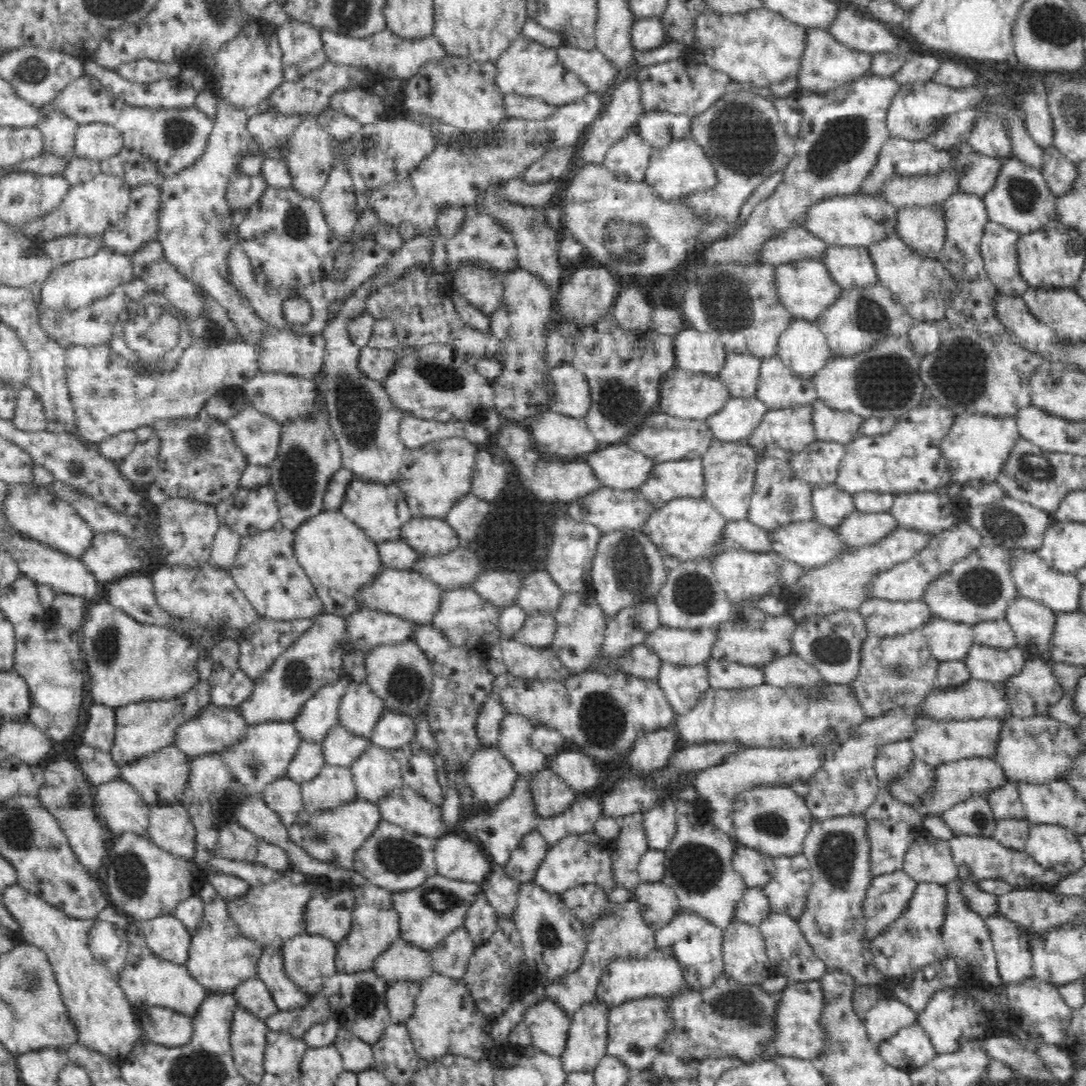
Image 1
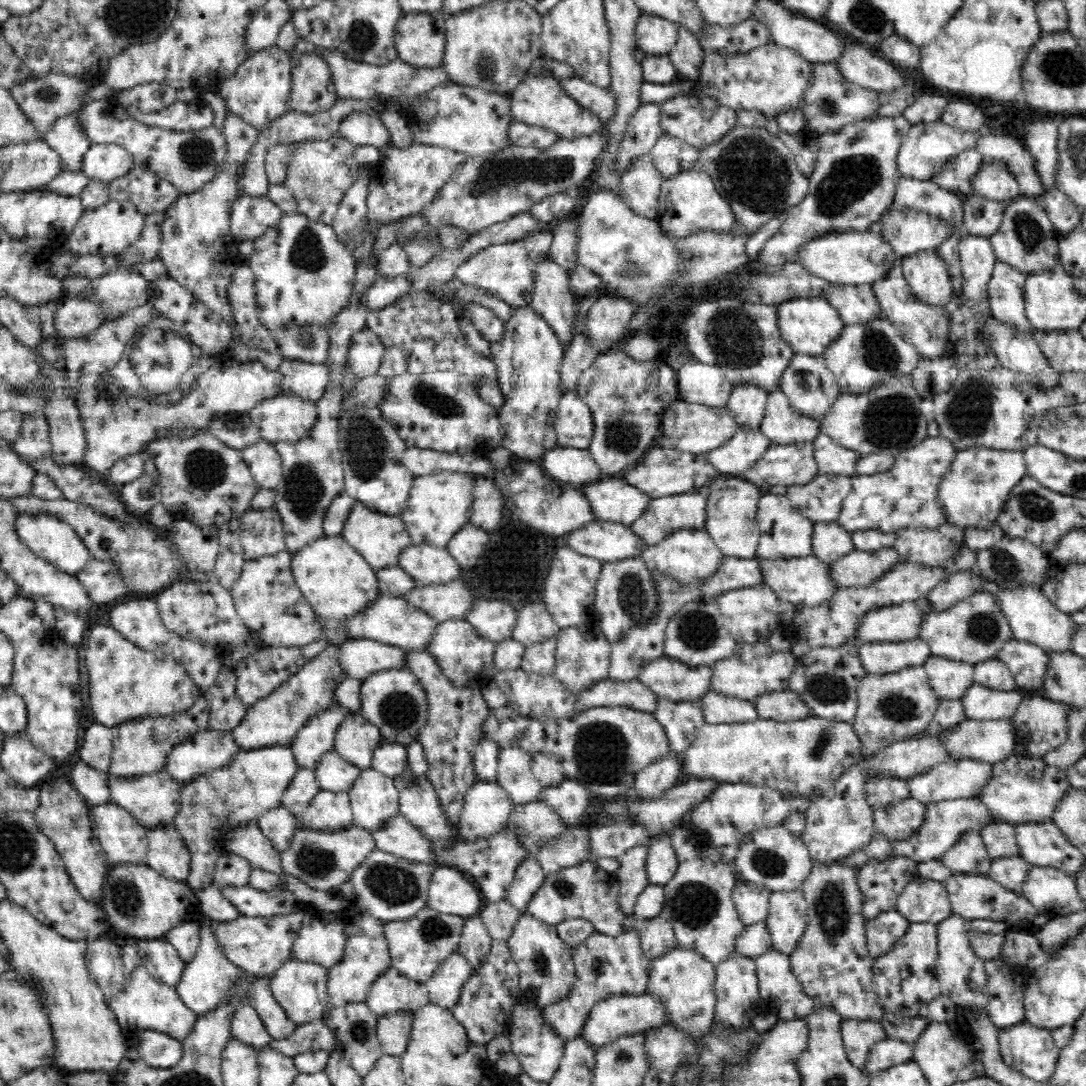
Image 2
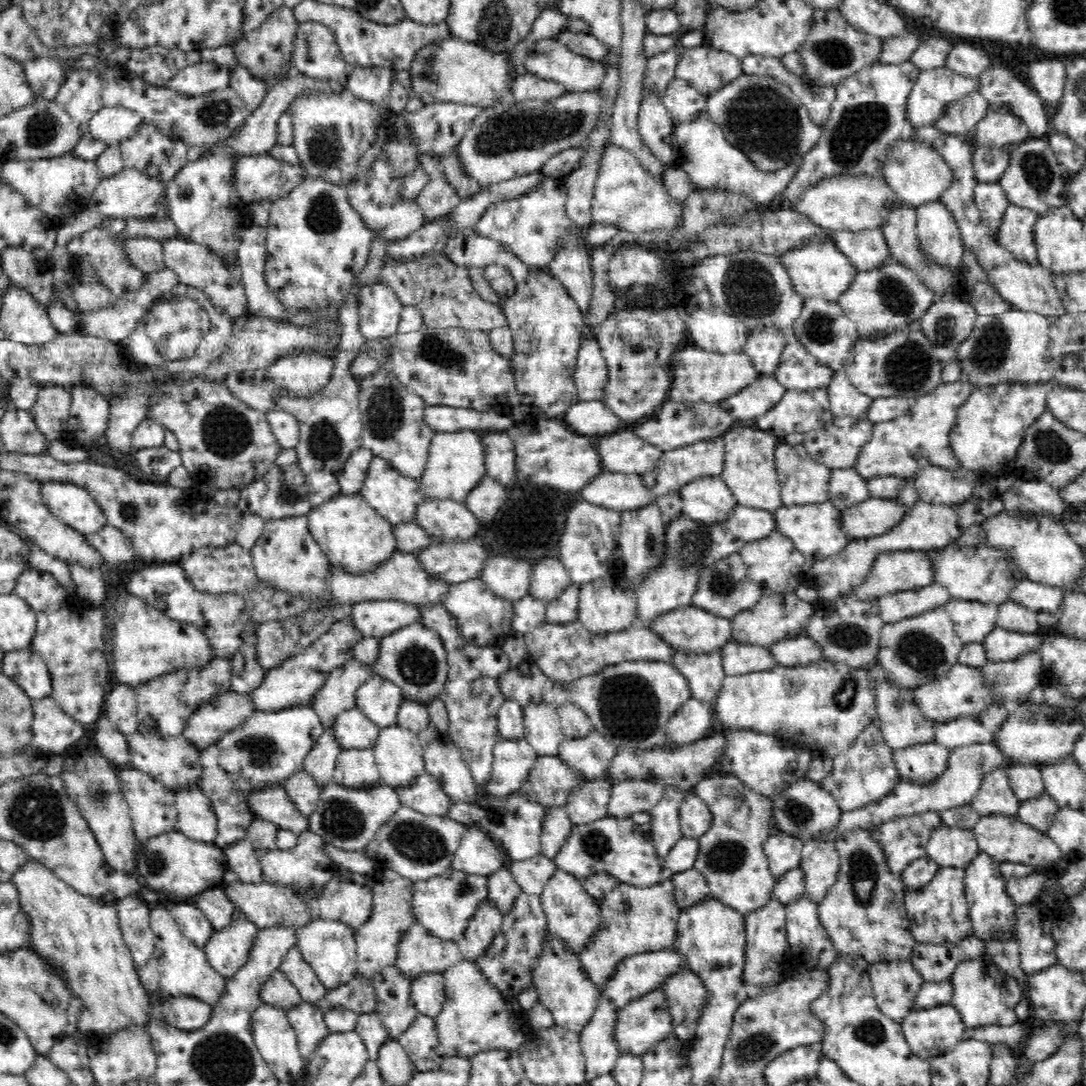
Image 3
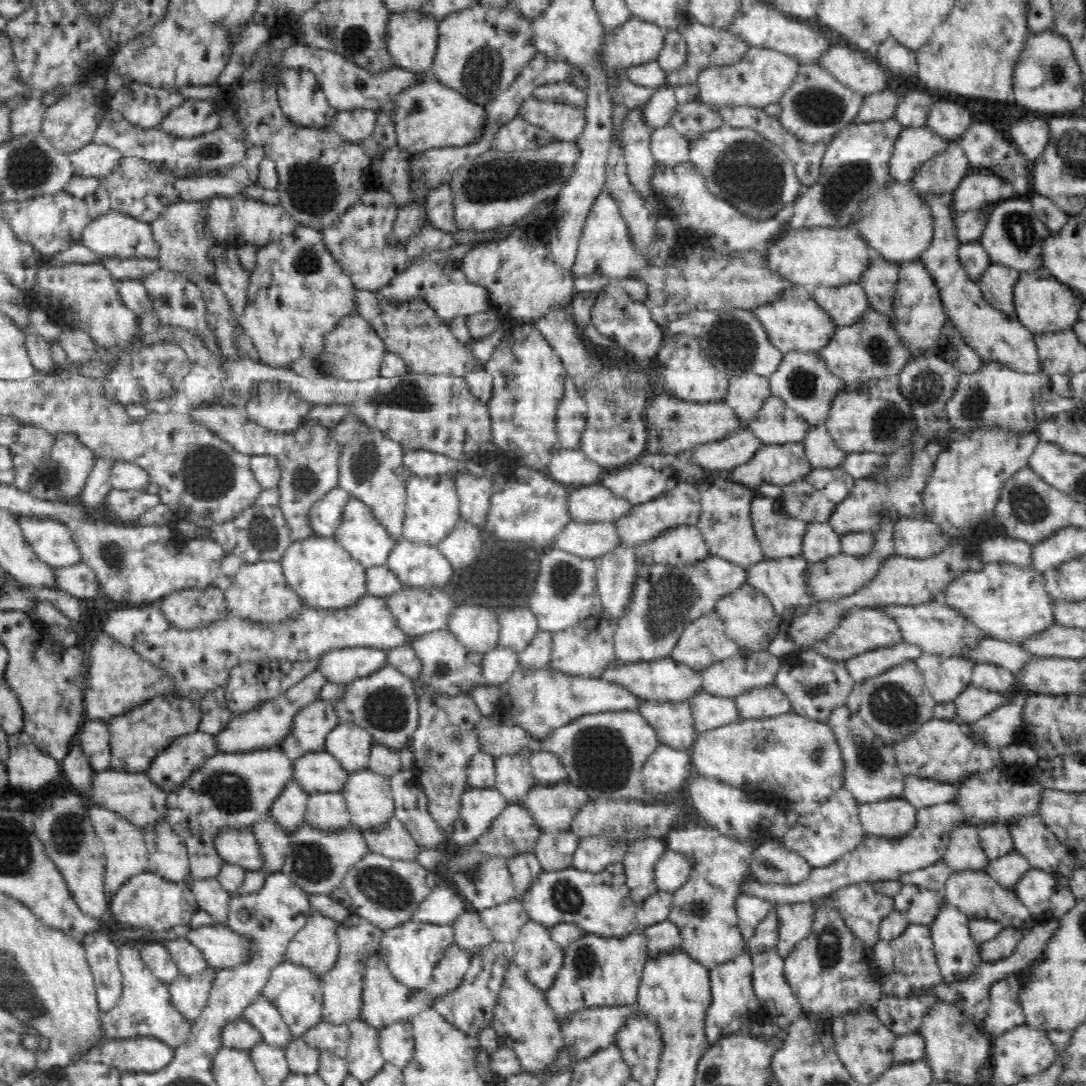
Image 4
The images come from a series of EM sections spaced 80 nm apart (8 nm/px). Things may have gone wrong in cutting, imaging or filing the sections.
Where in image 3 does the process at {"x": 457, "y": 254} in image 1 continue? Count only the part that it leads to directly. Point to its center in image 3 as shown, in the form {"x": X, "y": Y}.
{"x": 533, "y": 226}

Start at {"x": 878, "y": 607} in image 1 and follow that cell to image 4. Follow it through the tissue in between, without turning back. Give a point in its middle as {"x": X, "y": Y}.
{"x": 871, "y": 663}

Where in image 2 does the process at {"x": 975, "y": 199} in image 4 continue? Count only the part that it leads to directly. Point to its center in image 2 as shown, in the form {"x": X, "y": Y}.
{"x": 995, "y": 181}

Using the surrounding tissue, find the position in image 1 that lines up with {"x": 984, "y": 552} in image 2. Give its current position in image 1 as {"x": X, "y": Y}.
{"x": 980, "y": 512}

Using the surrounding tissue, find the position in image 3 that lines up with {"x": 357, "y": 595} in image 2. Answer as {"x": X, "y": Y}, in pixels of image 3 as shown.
{"x": 380, "y": 552}

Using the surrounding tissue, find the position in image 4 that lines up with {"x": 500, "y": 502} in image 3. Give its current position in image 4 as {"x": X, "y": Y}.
{"x": 478, "y": 548}

